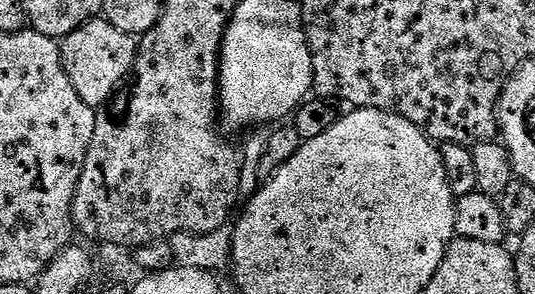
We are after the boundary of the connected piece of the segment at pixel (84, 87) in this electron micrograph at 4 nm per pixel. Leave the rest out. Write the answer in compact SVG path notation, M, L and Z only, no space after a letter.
M93 19L62 38L60 58L66 75L70 75L70 83L74 83L74 91L78 91L80 98L88 105L100 107L115 91L116 84L124 76L125 80L131 74L137 48L137 42L127 33L118 30L106 20Z

